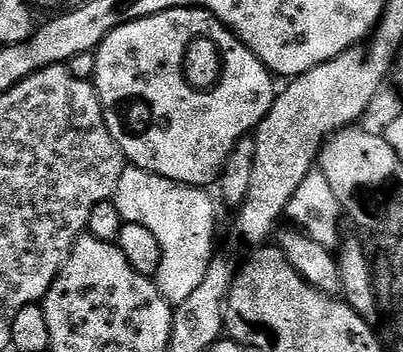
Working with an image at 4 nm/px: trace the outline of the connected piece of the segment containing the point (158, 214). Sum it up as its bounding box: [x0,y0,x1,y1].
[114,167,217,306]

